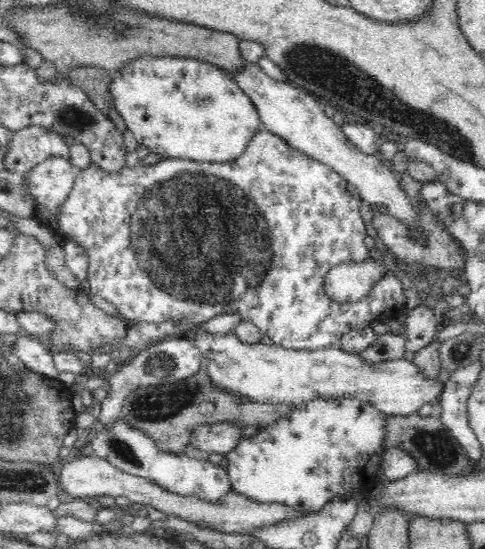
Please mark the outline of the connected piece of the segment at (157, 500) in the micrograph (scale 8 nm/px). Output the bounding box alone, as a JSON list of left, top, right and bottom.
[56,455,306,533]

